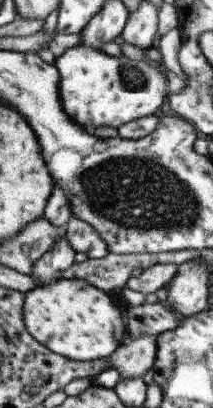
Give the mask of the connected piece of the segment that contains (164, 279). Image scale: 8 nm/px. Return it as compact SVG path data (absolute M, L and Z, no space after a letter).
M163 263L146 269L142 275L132 277L127 282L127 287L134 291L148 295L156 293L158 289L164 288L170 281L173 281L178 274L179 266L176 263Z

